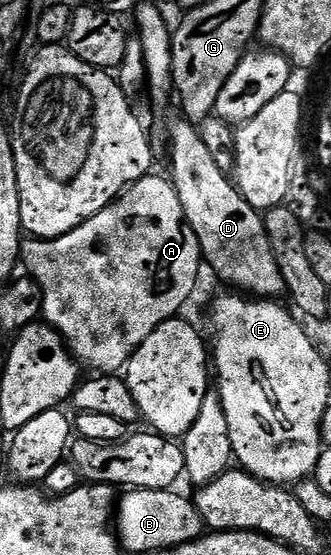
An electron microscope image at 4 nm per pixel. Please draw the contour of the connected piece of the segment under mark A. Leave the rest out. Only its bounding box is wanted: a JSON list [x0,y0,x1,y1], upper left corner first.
[22,176,202,374]

